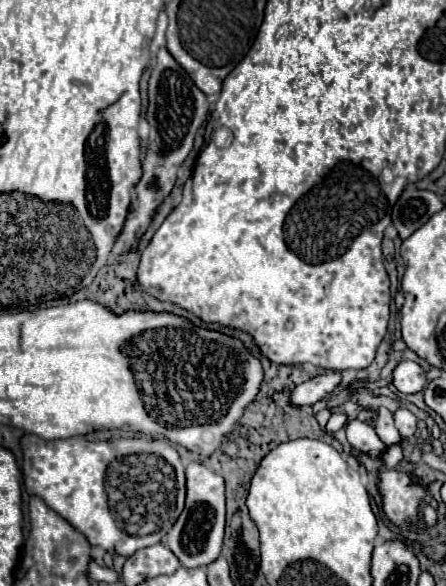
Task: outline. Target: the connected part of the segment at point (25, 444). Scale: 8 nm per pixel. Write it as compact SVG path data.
M23 435L21 439L21 449L23 449L23 461L21 461L21 469L23 469L23 485L25 491L29 495L37 495L41 497L55 513L59 513L69 525L73 525L79 533L85 535L85 539L91 543L91 547L101 547L109 553L117 553L123 557L131 557L135 551L161 543L161 539L167 535L167 531L173 527L173 523L177 521L177 517L183 511L183 503L185 503L185 467L181 465L181 459L177 455L177 451L163 439L145 439L145 437L135 437L135 439L113 439L113 441L85 441L85 439L57 439L57 441L45 441L37 435Z

